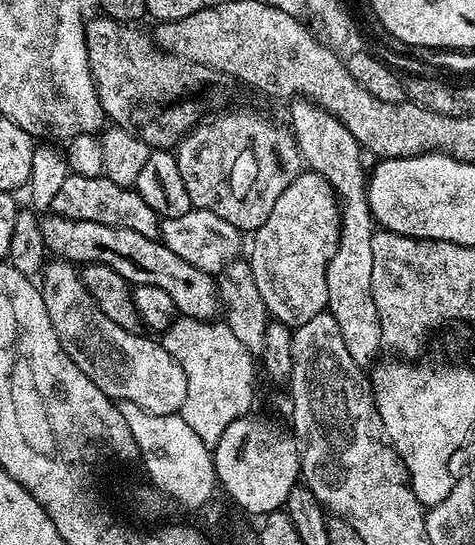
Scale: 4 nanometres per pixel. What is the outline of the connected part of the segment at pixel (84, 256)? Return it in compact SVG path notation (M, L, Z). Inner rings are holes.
M53 212L47 215L41 219L44 244L55 259L71 264L108 264L108 268L116 268L131 287L164 288L164 292L172 296L172 304L176 304L179 315L207 320L219 317L220 299L215 275L185 263L158 238L140 236L140 232L132 232L132 228L96 224L92 220L74 222Z

